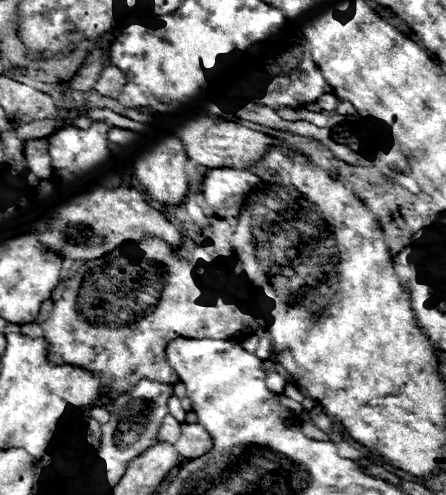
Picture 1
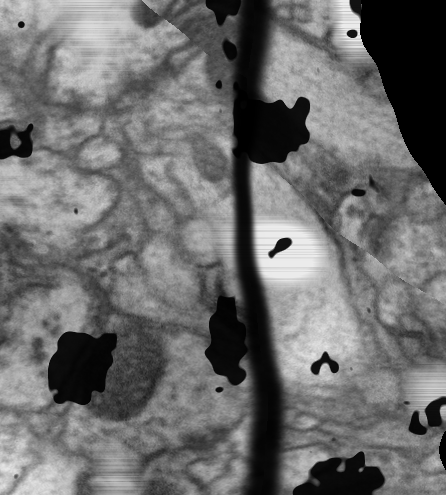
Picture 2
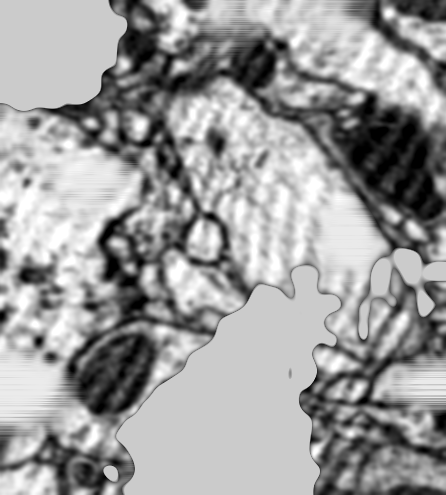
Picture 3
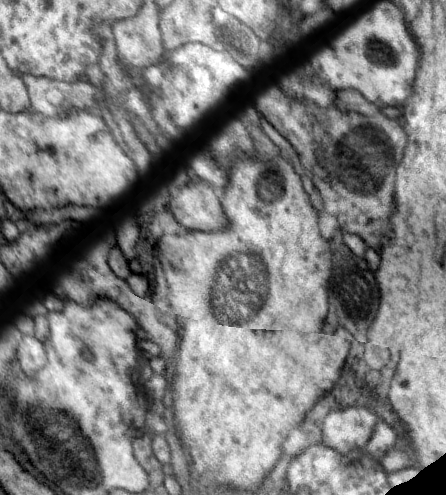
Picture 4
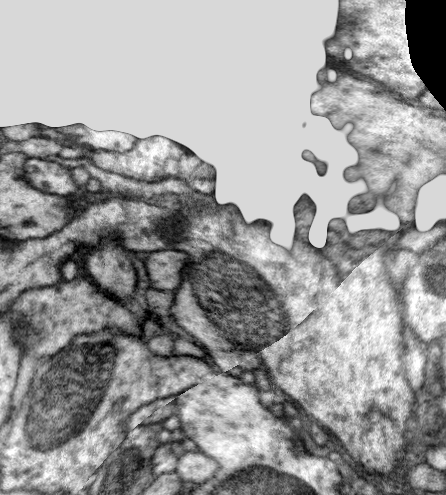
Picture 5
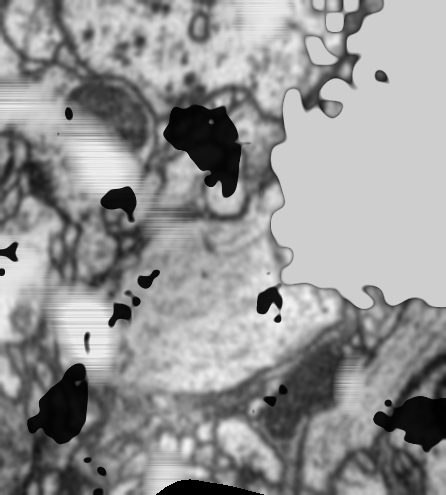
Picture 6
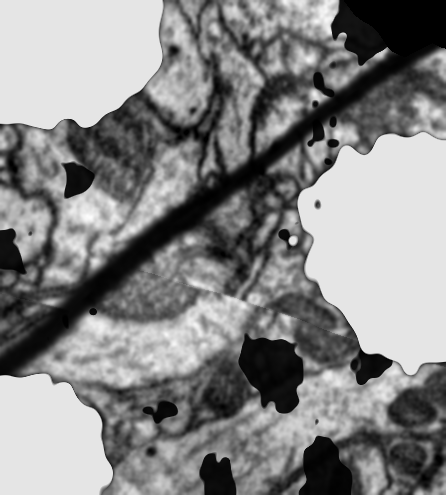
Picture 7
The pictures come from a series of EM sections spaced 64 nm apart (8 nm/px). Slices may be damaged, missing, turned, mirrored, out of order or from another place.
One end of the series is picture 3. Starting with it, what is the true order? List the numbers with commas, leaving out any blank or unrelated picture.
3, 6, 2, 4, 7, 5, 1

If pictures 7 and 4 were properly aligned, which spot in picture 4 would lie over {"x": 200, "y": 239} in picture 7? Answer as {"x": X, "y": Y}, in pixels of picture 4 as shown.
{"x": 251, "y": 192}

